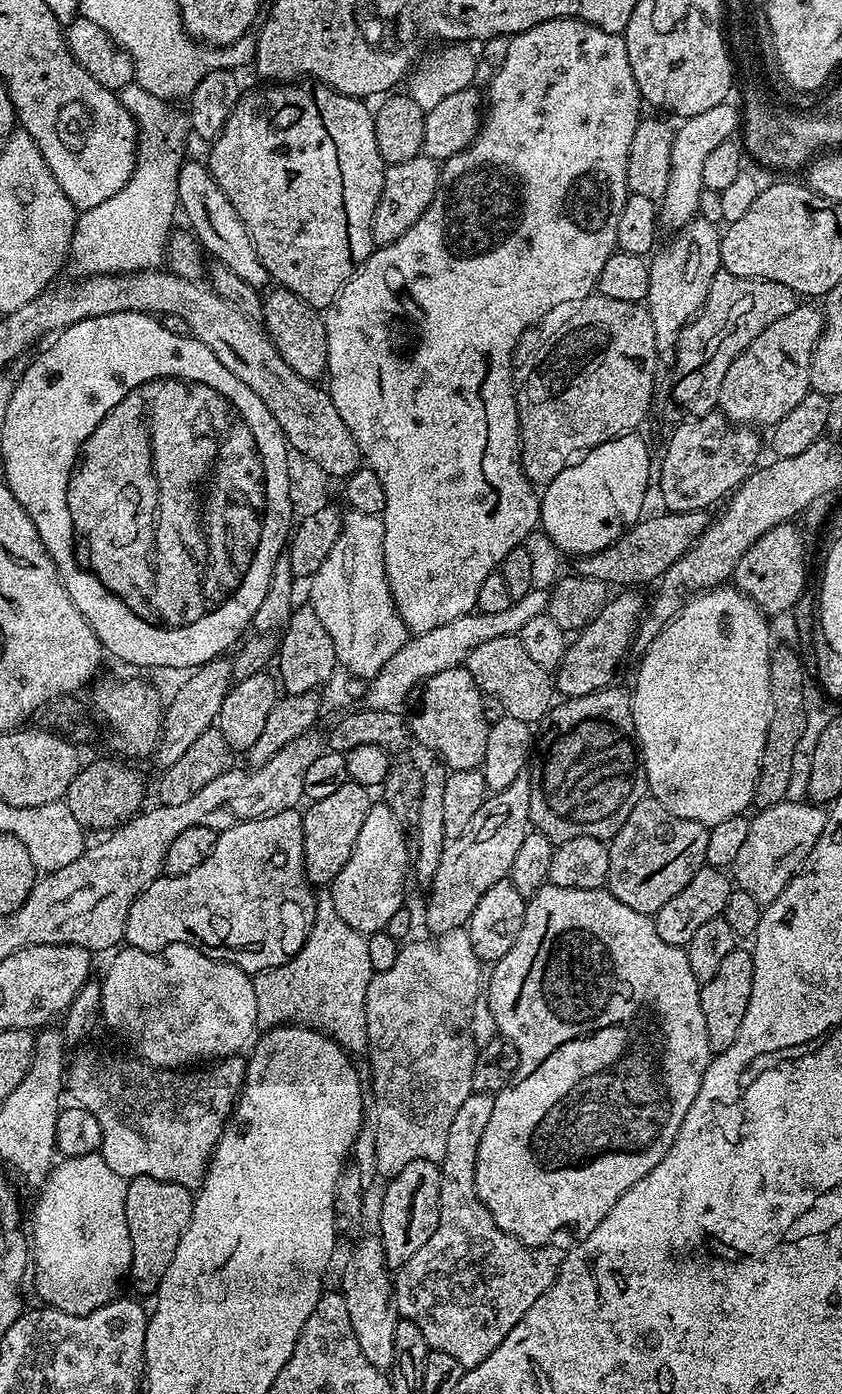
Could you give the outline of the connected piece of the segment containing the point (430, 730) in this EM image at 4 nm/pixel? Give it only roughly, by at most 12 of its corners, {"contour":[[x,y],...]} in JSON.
{"contour":[[467,666],[419,685],[411,739],[480,768],[490,726]]}

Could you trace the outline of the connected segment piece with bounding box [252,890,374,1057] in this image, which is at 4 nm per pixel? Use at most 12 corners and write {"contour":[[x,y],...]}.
{"contour":[[316,897],[302,950],[252,976],[257,1029],[368,1051],[365,933]]}

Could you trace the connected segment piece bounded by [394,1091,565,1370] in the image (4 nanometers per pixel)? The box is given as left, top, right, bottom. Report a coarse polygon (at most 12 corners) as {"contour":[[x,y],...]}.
{"contour":[[494,1099],[462,1102],[434,1234],[397,1313],[465,1370],[556,1281],[565,1253],[505,1234],[476,1193]]}

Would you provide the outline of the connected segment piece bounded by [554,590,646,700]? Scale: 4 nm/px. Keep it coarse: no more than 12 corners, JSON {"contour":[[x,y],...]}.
{"contour":[[620,590],[575,633],[554,672],[573,700],[609,687],[646,611]]}

